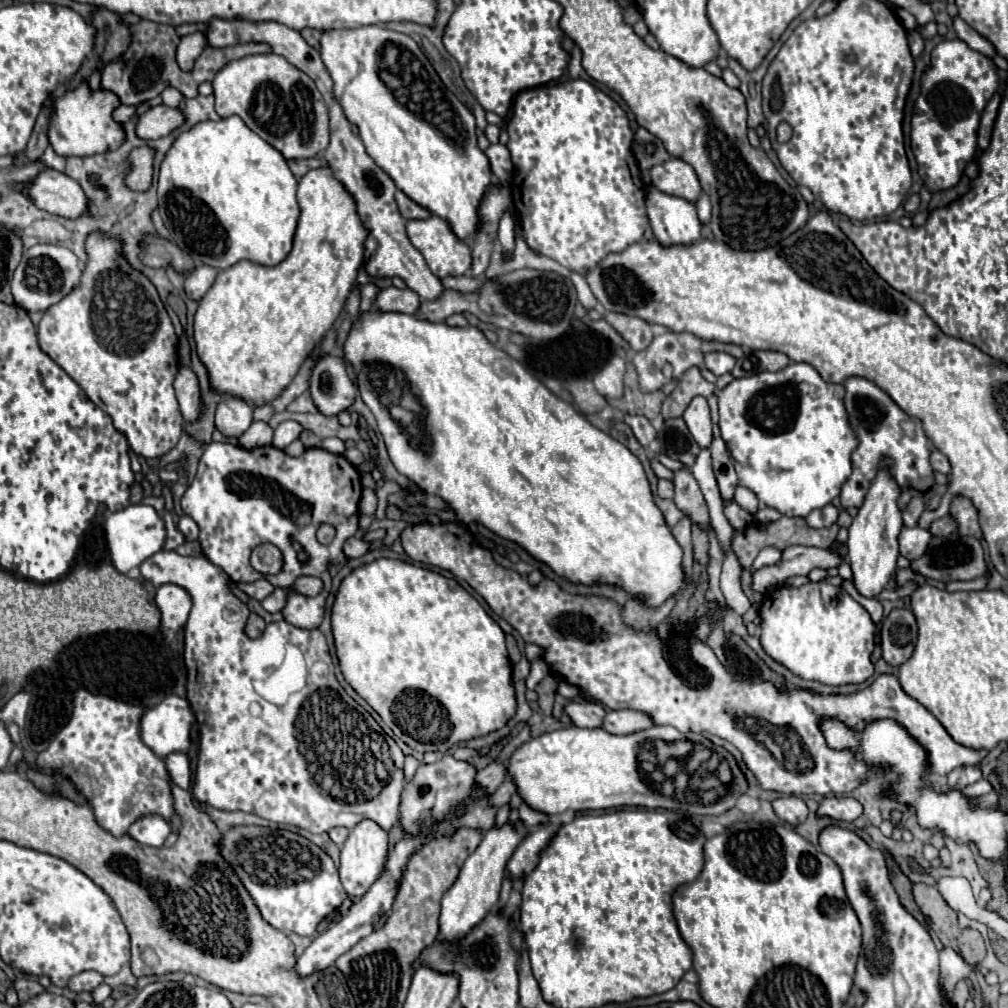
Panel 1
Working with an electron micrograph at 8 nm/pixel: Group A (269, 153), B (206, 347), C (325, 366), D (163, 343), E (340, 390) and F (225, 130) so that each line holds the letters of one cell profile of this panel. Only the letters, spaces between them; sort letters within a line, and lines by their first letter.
A F
B
C E
D

